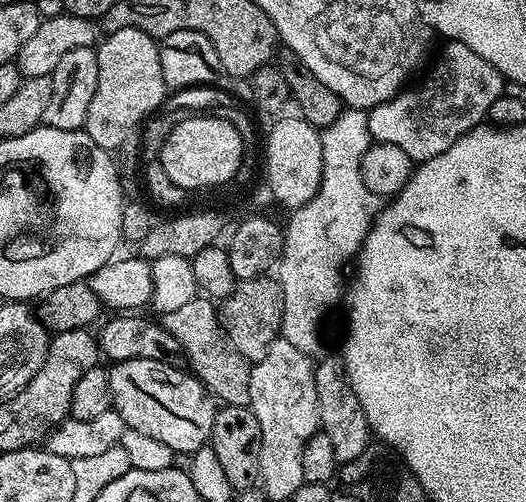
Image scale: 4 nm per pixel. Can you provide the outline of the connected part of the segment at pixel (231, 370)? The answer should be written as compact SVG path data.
M204 294L191 298L179 310L171 310L160 317L162 328L179 342L180 353L189 359L188 367L201 385L209 391L222 405L243 406L247 408L251 402L251 364L250 361L235 350L235 346L227 338L221 325L219 308L214 301Z

